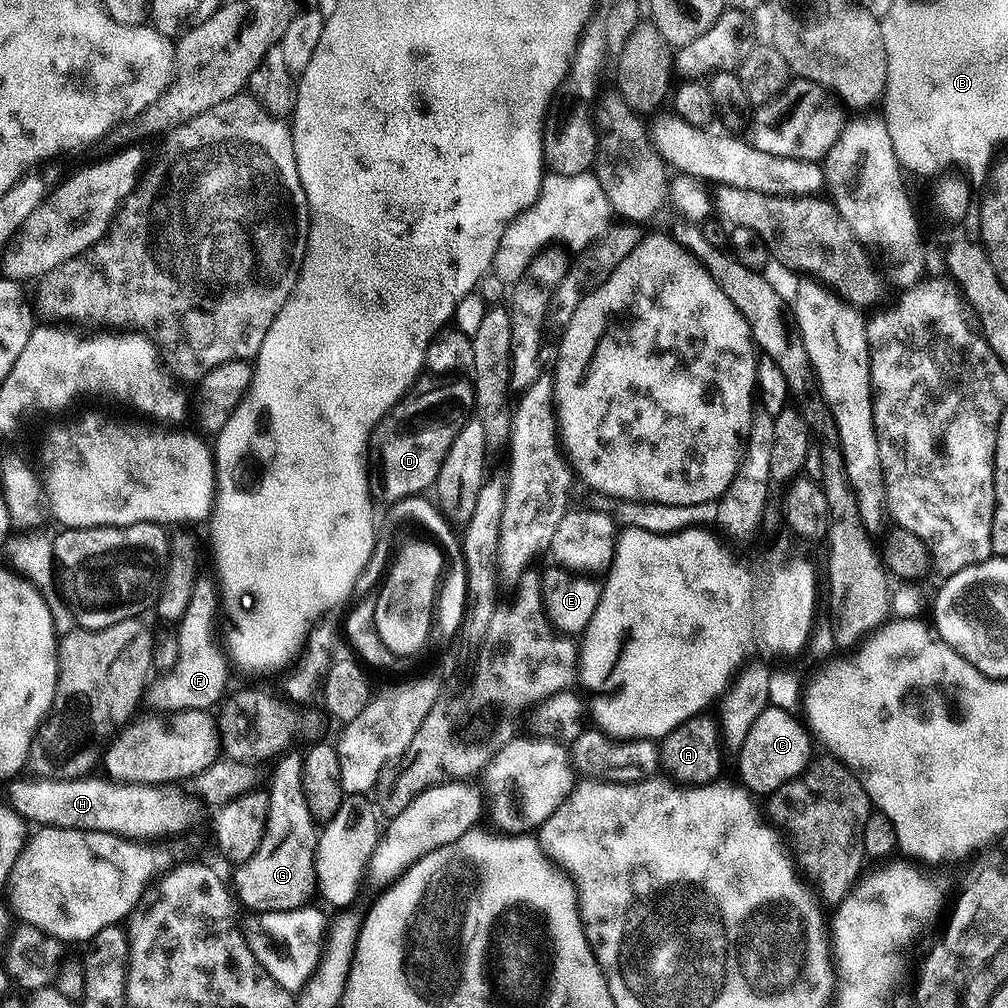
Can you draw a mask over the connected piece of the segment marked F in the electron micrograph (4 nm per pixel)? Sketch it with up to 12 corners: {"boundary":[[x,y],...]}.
{"boundary":[[197,579],[174,635],[177,664],[146,692],[160,714],[212,710],[230,661],[218,588]]}

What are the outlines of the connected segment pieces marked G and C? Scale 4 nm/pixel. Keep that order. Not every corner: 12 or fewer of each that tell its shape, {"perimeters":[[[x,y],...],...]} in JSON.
{"perimeters":[[[299,755],[266,785],[262,842],[231,884],[253,913],[316,892]],[[764,708],[735,757],[739,783],[771,794],[813,759],[791,711]]]}

